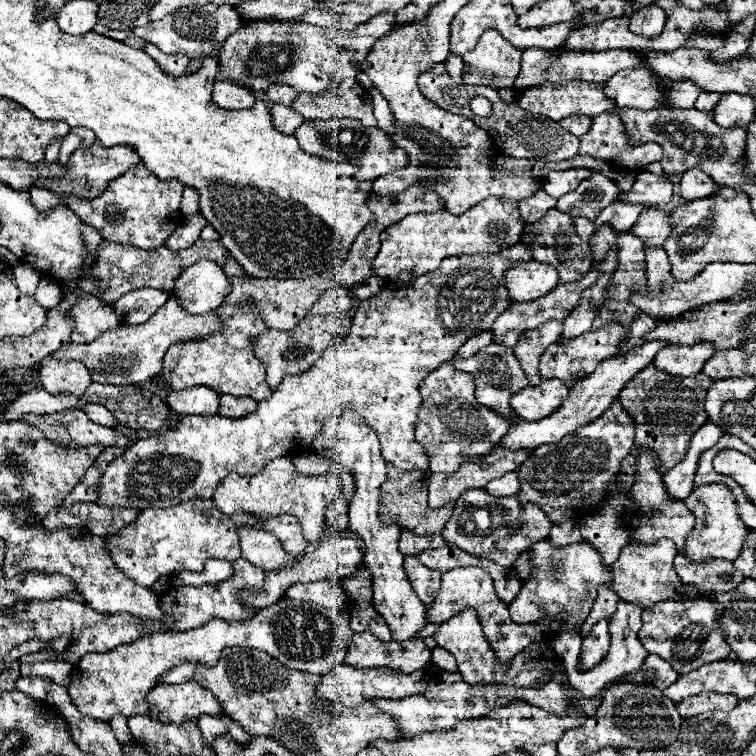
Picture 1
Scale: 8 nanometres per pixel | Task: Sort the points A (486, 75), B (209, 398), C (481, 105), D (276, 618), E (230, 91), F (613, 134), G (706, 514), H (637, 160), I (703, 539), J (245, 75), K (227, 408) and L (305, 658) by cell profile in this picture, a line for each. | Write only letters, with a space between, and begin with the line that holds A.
A
B
C
D L
E
F H
G I
J
K

